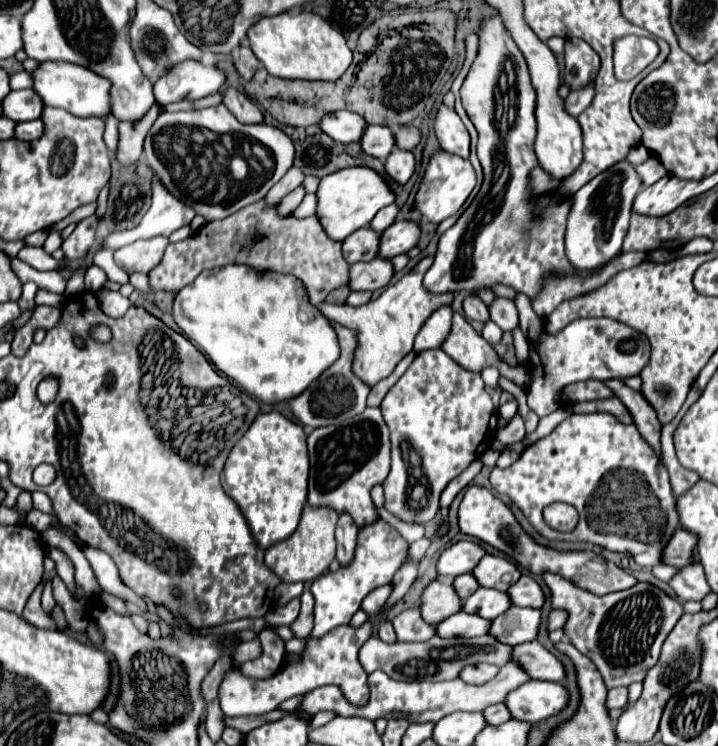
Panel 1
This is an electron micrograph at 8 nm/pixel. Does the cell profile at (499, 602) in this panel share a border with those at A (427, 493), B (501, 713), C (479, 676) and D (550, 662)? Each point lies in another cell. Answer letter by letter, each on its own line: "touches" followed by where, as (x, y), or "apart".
A: apart
B: apart
C: apart
D: apart

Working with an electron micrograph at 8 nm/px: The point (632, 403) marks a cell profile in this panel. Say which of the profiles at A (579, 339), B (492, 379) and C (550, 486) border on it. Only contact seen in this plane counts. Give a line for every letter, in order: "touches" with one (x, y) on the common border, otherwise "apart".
A: touches (614, 378)
B: apart
C: touches (644, 439)

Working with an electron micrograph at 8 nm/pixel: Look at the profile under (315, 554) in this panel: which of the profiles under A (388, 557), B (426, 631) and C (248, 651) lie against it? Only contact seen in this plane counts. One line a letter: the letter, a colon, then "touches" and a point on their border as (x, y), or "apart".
A: touches (316, 577)
B: apart
C: apart

